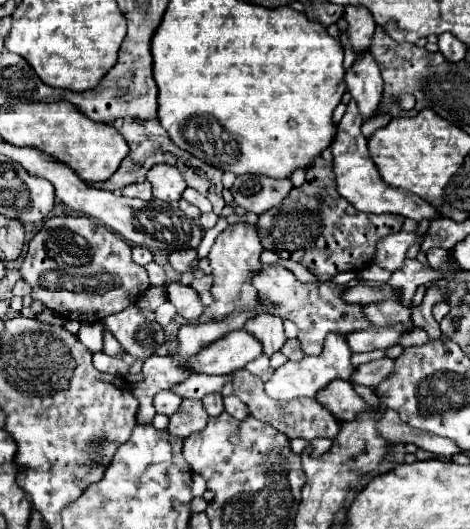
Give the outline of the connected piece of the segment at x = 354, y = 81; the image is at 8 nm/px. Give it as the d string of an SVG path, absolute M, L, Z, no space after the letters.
M362 53L346 73L346 85L352 97L356 99L358 111L364 121L376 117L380 99L382 99L382 77L376 61L370 53Z

